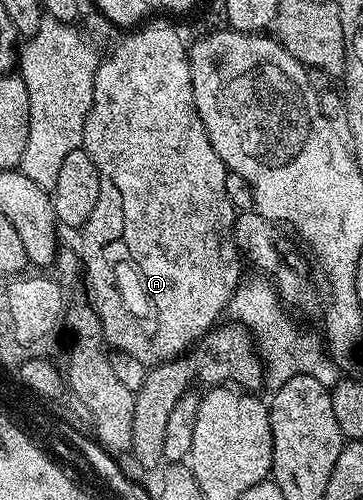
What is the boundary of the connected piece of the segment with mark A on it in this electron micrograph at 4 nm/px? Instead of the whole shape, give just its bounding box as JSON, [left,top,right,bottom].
[80,21,243,365]

